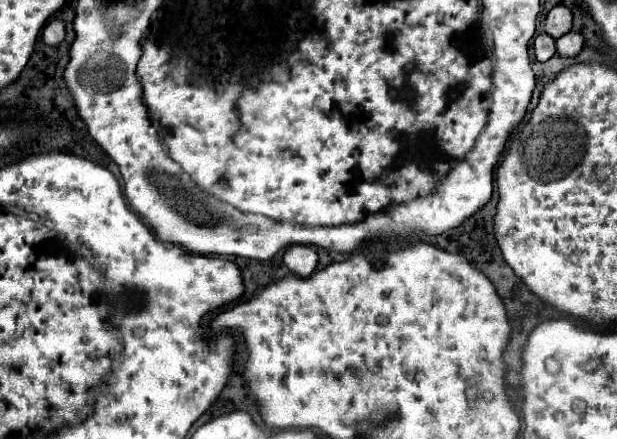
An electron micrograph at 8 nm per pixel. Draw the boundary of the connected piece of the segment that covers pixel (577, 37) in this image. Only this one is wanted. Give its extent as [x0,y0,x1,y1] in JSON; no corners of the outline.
[556,31,584,57]

